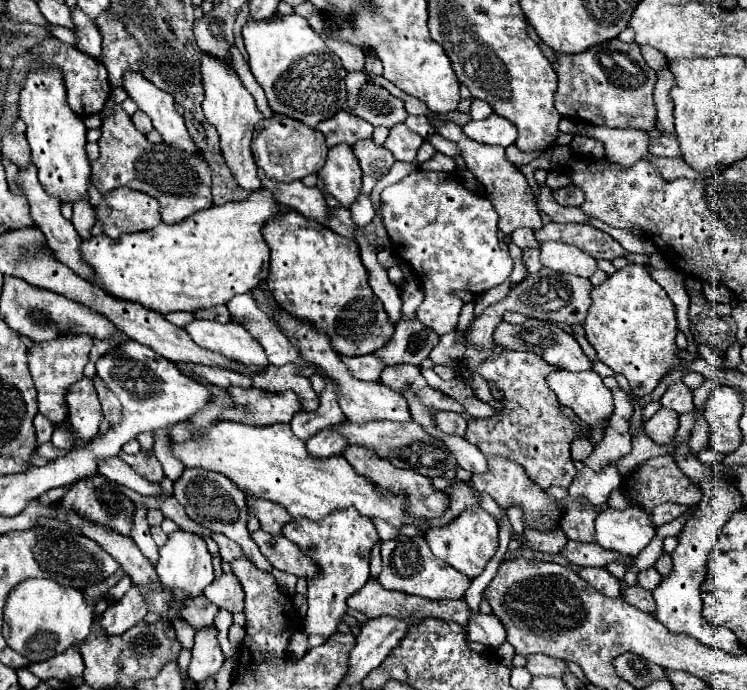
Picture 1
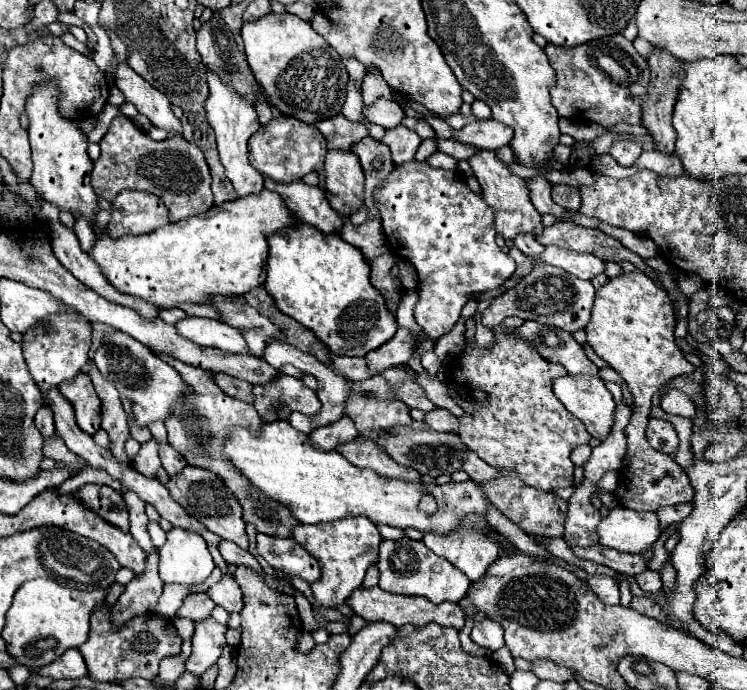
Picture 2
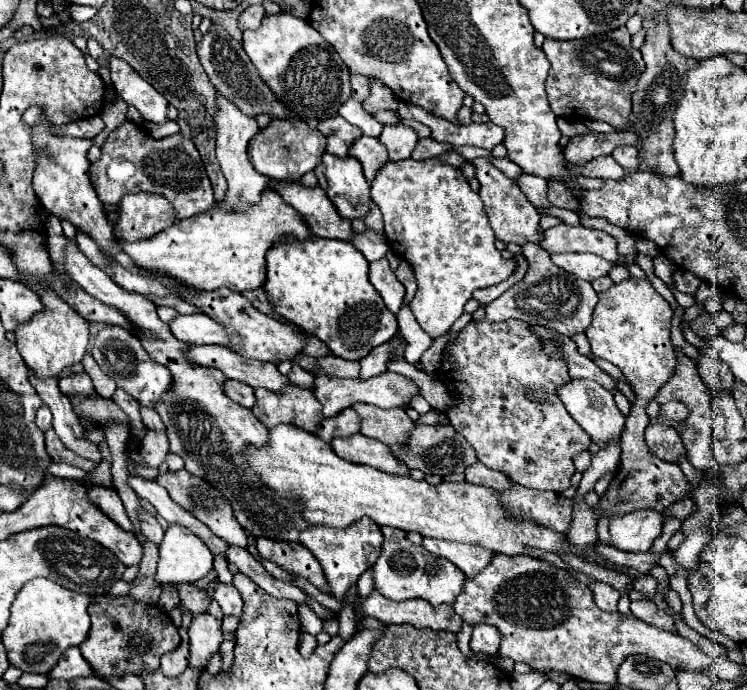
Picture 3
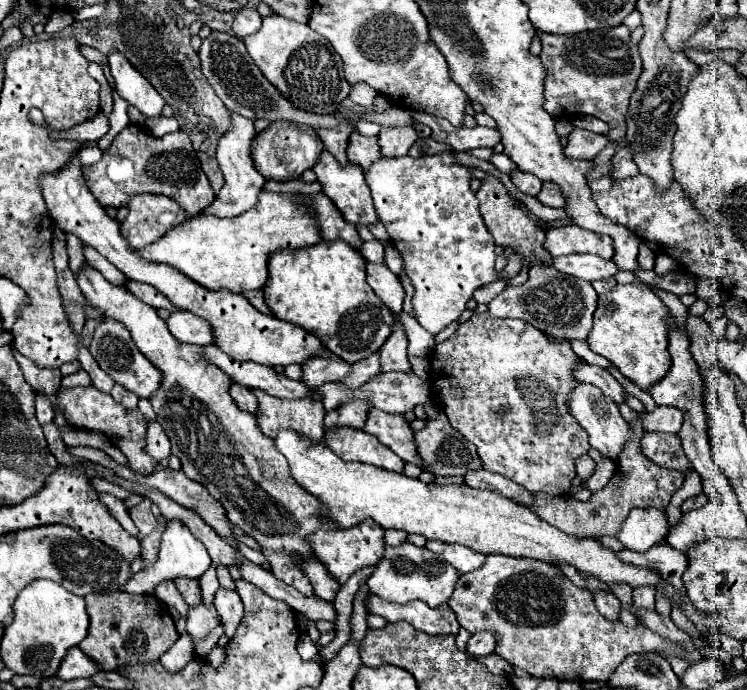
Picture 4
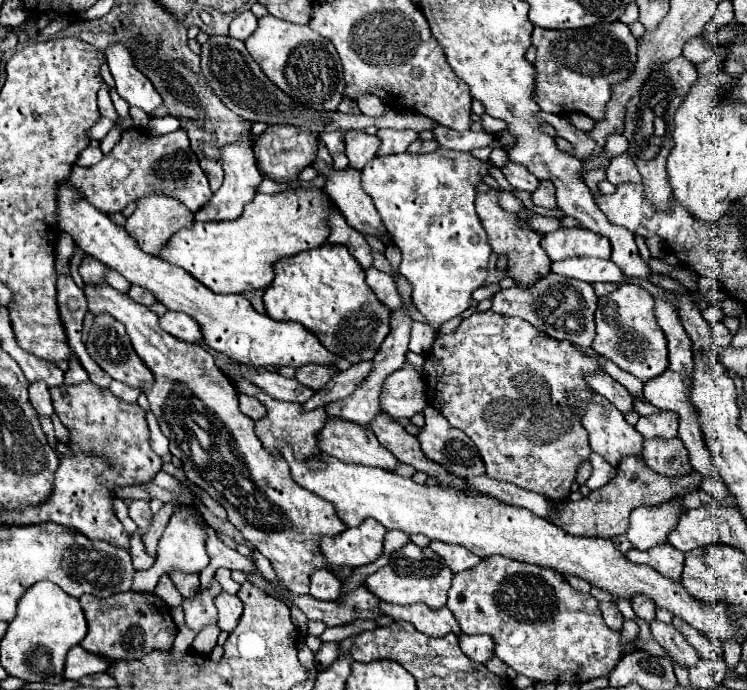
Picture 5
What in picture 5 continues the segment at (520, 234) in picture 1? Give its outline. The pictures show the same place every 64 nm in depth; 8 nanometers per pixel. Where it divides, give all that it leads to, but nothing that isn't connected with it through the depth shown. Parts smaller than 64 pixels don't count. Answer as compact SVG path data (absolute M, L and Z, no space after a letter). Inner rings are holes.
M546 274L538 278L528 288L506 288L500 290L492 298L492 312L502 316L518 316L522 320L528 320L532 326L536 326L540 332L548 334L556 340L568 340L578 346L590 346L594 340L594 310L596 310L596 294L592 284L566 278L560 274Z

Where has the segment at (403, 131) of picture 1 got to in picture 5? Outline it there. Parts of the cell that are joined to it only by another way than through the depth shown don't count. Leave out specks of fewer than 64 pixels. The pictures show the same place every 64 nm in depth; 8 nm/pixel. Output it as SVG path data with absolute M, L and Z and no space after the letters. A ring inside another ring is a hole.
M384 128L384 130L378 130L376 136L380 138L378 156L406 152L406 148L414 140L418 140L418 132L414 132L414 130L390 130L390 128Z

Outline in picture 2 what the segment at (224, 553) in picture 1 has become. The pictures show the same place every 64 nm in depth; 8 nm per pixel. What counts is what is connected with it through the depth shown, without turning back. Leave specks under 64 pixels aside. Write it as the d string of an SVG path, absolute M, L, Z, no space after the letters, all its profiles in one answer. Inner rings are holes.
M222 540L218 548L220 548L222 558L224 558L228 564L242 564L242 566L250 566L250 568L256 570L258 574L264 574L262 568L260 568L260 564L258 564L258 560L256 560L250 552L242 550L238 544L232 544L230 540Z

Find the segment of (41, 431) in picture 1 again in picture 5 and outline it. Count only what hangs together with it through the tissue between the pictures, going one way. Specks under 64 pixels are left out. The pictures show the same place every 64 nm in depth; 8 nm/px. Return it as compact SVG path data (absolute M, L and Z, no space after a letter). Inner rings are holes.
M44 382L30 384L30 402L36 408L38 416L48 416L50 418L54 414L50 392L48 392L48 386Z

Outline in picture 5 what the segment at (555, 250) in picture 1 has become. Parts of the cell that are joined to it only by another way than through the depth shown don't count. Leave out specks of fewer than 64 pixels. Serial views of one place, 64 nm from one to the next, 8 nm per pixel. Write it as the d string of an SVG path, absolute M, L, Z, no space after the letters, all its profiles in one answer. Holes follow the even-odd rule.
M576 256L576 258L566 258L560 262L552 262L552 270L556 274L562 274L566 278L576 278L584 282L624 282L624 274L612 260L600 260L600 258L588 258L588 256Z

